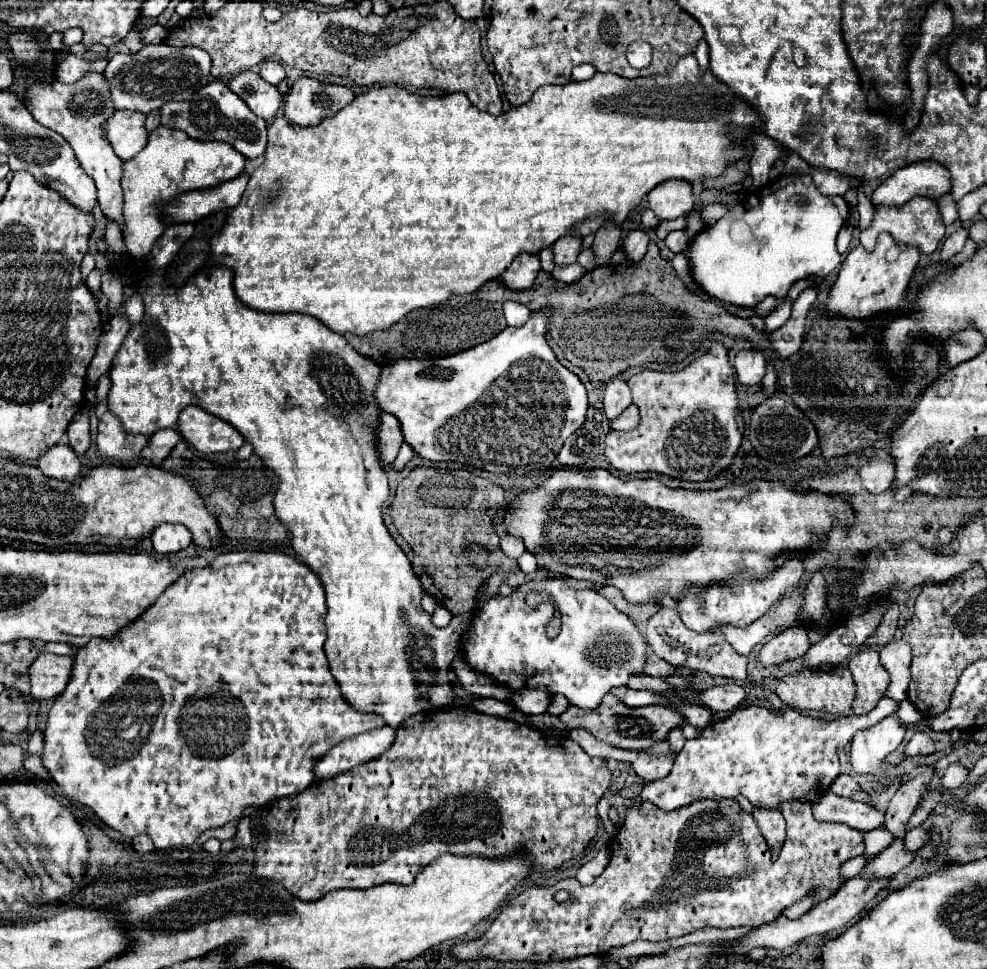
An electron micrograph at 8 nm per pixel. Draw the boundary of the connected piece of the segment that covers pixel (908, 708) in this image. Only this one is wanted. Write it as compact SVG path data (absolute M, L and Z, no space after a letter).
M903 700L901 702L901 708L897 710L897 714L899 714L899 720L903 722L903 724L913 724L913 722L921 722L925 716L923 714L917 714L917 708L909 702L909 700Z

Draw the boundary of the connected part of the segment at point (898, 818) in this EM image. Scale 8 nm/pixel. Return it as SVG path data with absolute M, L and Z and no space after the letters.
M931 770L921 772L913 780L901 784L893 795L885 814L884 827L895 837L904 839L907 823L919 802L919 796L927 790L933 776L935 772Z

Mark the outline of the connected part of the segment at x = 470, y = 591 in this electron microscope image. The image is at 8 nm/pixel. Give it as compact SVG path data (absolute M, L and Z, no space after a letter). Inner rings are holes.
M413 468L397 486L391 518L397 532L413 548L415 558L411 566L419 576L423 590L451 610L453 616L475 610L477 584L485 582L493 572L519 570L517 562L499 550L499 536L495 534L495 520L505 506L505 490L491 480L477 478L469 470ZM467 544L487 548L489 560L483 570L475 570L471 560L463 560L461 550Z

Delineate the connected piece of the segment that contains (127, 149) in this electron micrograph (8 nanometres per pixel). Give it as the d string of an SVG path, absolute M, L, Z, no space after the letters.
M117 110L105 124L107 138L121 160L133 158L145 148L149 132L145 130L145 118L137 110Z

